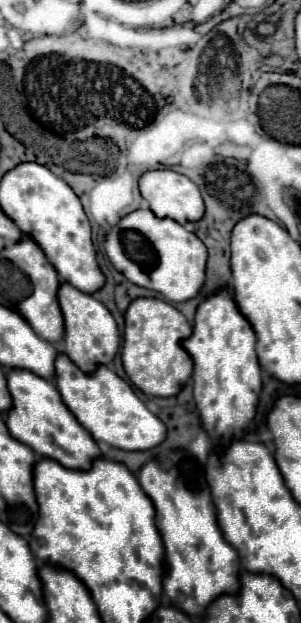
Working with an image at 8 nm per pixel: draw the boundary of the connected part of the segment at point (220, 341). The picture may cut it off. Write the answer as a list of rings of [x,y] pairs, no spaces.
[[[227,287],[209,295],[197,307],[193,335],[185,341],[185,349],[193,359],[193,395],[203,427],[211,437],[229,441],[255,415],[261,393],[261,367],[255,353],[255,331],[235,305]]]

